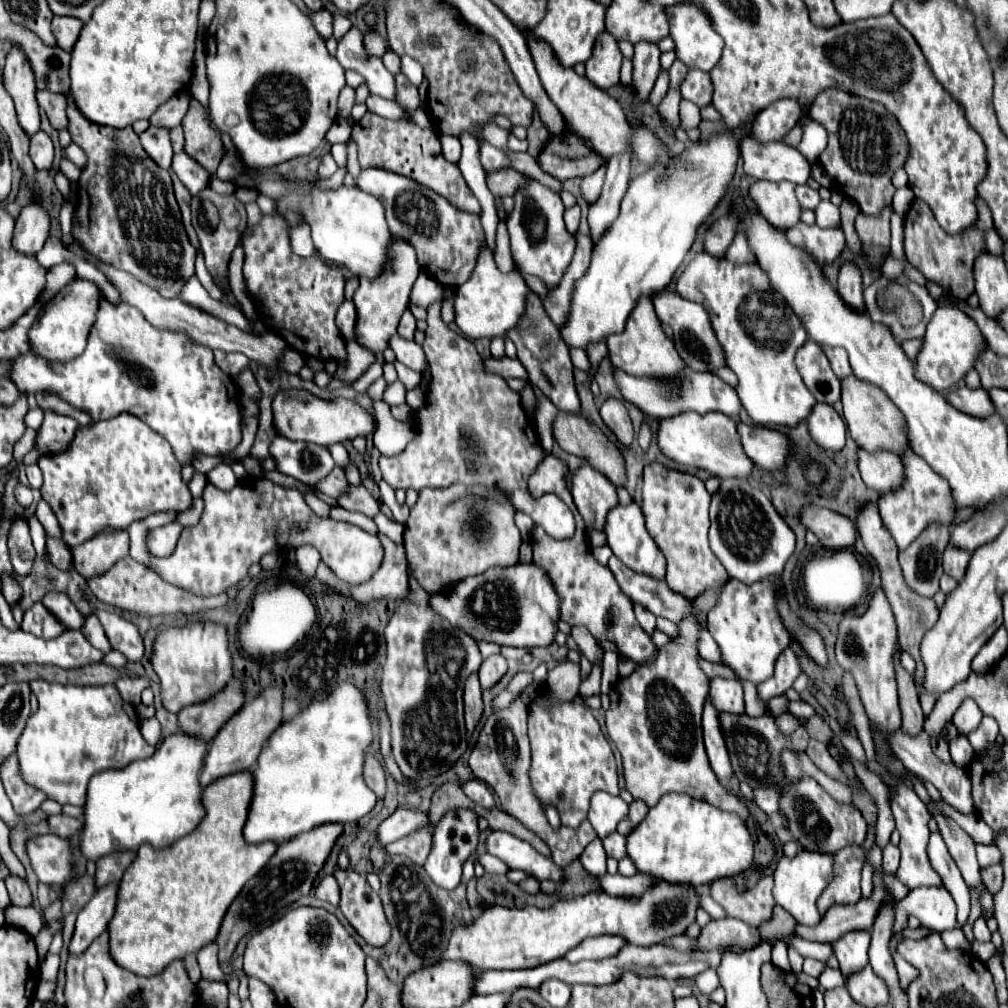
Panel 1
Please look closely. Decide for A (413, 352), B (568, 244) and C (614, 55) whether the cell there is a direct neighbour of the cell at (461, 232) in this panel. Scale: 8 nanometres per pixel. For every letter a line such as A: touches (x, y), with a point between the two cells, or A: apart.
A: apart
B: apart
C: apart

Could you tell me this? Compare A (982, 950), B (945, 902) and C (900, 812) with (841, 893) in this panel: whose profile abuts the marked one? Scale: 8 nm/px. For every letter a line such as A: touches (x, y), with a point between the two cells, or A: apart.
A: apart
B: apart
C: apart

